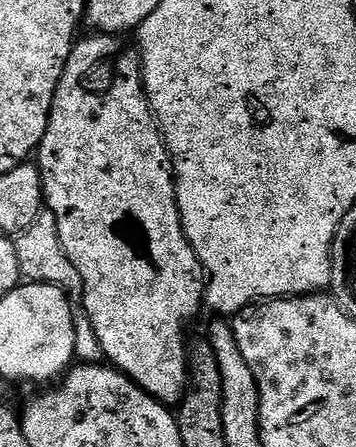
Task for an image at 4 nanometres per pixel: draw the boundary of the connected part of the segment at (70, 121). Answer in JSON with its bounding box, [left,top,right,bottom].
[38,35,206,407]

